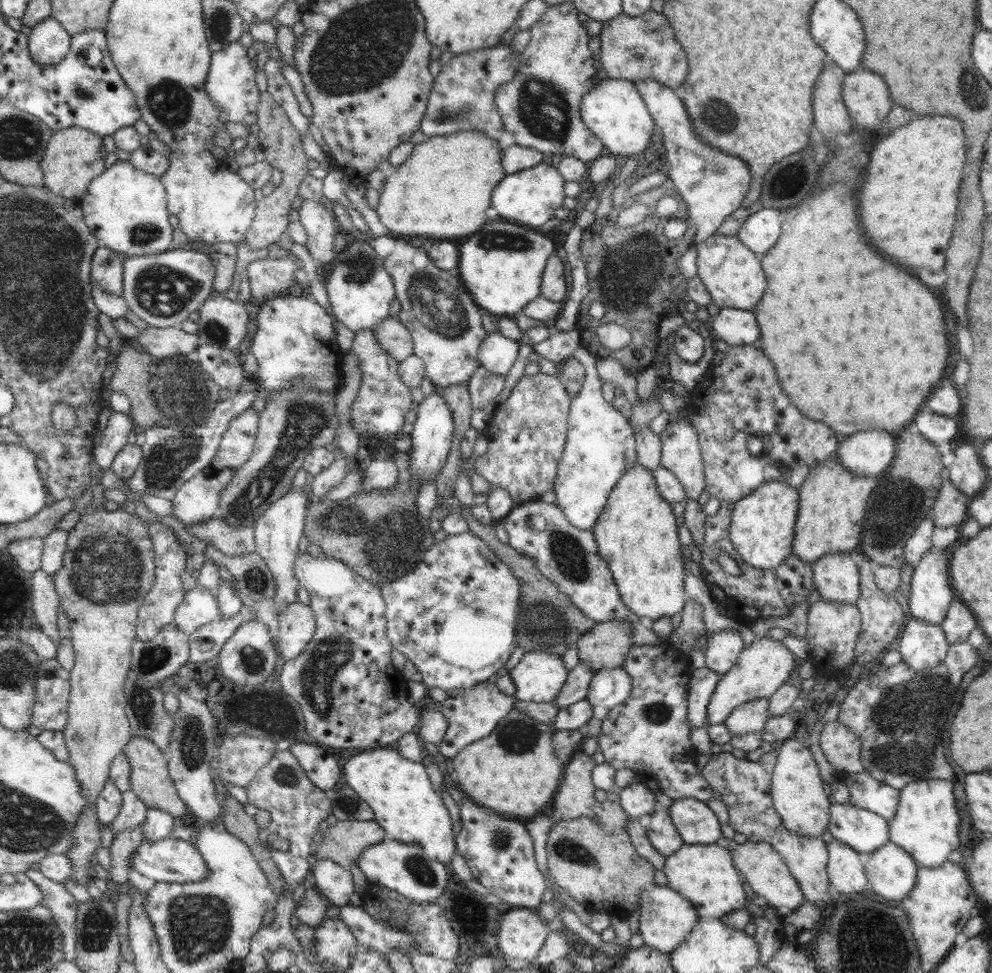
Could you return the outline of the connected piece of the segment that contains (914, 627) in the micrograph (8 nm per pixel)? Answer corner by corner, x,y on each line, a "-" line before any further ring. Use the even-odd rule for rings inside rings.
908,617
900,643
896,644
900,644
896,648
902,655
902,662
916,670
942,663
950,647
940,625
921,622
912,617

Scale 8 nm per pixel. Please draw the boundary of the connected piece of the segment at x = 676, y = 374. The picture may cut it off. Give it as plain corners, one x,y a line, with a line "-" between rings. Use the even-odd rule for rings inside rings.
708,344
706,346
706,354
702,355
700,360
691,363
682,360
671,345
668,348
667,358
670,365
670,377
674,381
673,384
682,385
685,392
688,392
700,383
703,380
703,374
708,370
714,357
715,352
712,352
712,347
713,350
716,350
715,344
713,346

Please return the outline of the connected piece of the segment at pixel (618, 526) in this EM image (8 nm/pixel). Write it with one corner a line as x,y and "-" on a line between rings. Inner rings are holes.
636,463
628,467
618,483
614,485
608,502
594,526
594,537
598,543
598,553
608,563
612,571
624,605
637,617
648,617
652,621
662,617
671,617
686,604
685,573
686,549
678,541
680,520
672,512
672,504
662,498
653,471

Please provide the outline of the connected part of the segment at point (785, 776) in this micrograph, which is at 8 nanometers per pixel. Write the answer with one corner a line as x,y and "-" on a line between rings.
798,735
780,742
777,746
779,756
774,766
770,788
774,809
782,817
782,823
792,833
808,837
822,836
829,823
829,806
831,802
826,793
824,793
824,784
818,771
818,764
808,746
806,747
806,744
803,743

